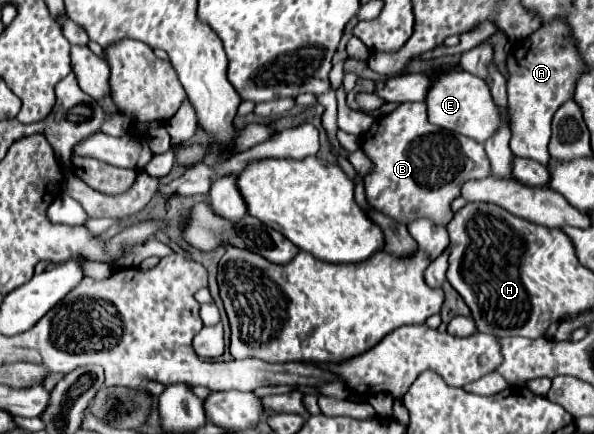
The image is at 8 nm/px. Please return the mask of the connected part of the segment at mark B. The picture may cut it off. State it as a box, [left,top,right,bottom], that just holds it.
[359,103,491,225]

